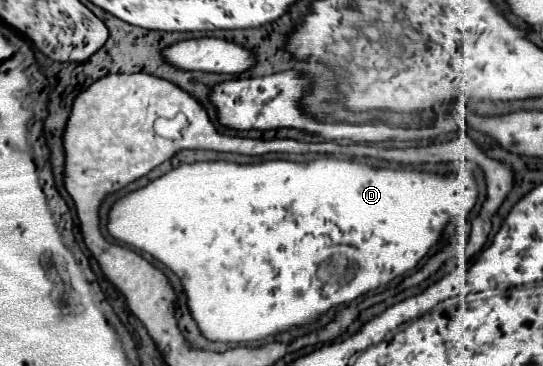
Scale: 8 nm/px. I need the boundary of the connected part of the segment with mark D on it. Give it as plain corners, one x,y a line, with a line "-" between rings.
332,155
318,157
308,163
296,163
296,161
260,161
260,163
230,163
230,161
196,161
178,165
176,169
164,173
162,177
150,181
146,187
136,189
120,197
108,211
108,233
126,243
132,245
144,253
150,253
158,261
162,261
168,269
176,271
178,275
184,273
184,293
186,293
186,305
190,309
192,319
198,325
198,331
208,341
216,343
250,343
260,341
270,335
290,331
294,327
302,327
308,323
314,323
318,317
322,317
326,311
352,303
354,299
376,291
382,285
388,285
392,279
406,275
412,271
424,255
440,241
444,227
450,221
466,223
472,207
478,199
478,181
474,177
474,165
468,159
460,159
460,165
450,175
436,175
436,173
422,173
414,167
370,167
362,165
356,159
336,159

